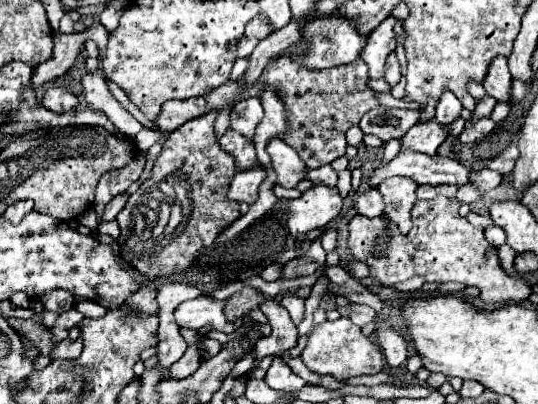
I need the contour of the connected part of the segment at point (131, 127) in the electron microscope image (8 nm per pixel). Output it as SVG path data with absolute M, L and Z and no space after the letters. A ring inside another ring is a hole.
M84 75L82 85L86 103L96 111L102 111L122 133L126 133L126 137L132 137L142 129L142 125L112 97L102 75Z

